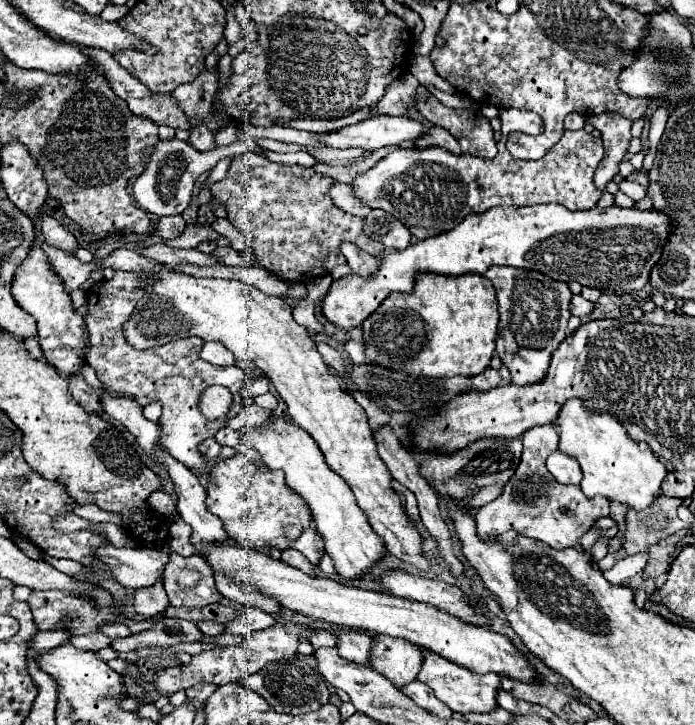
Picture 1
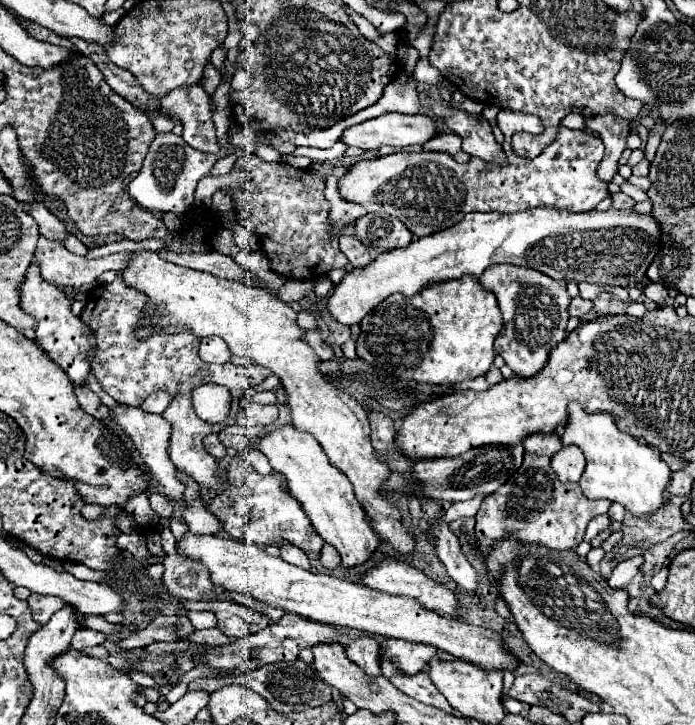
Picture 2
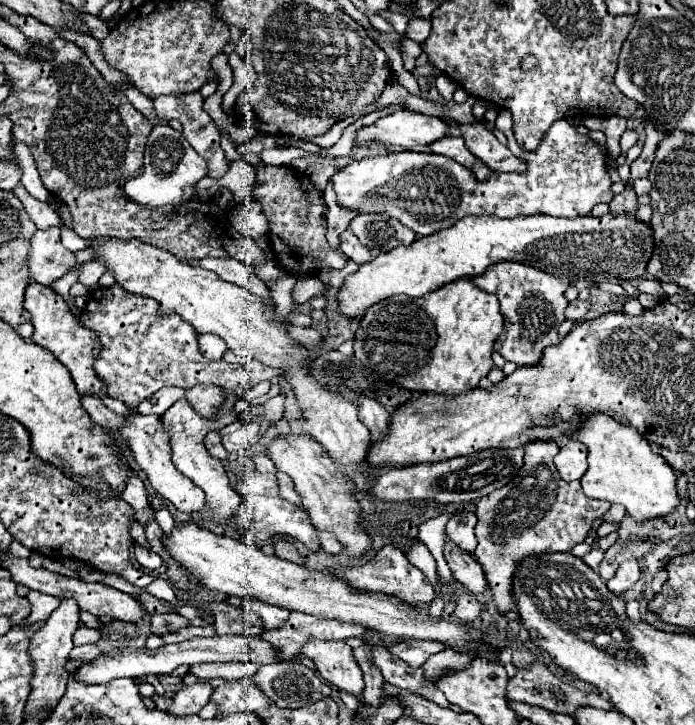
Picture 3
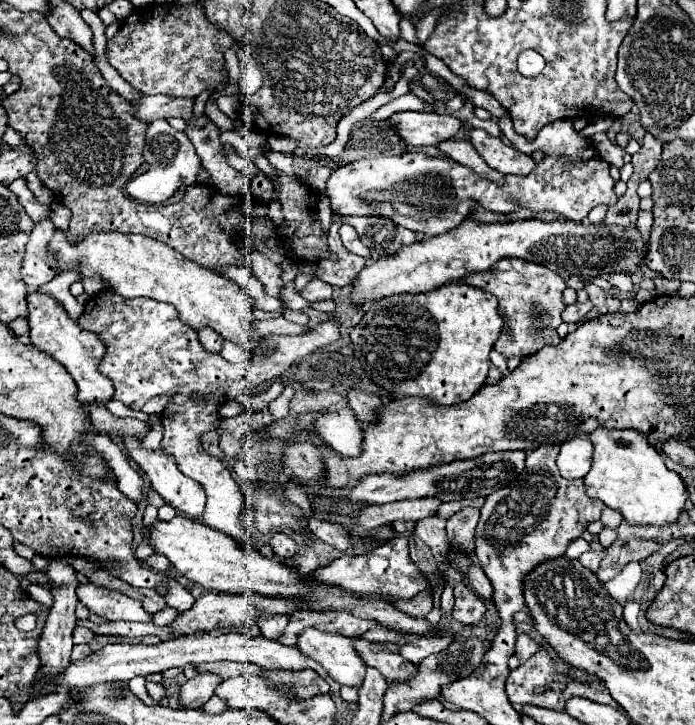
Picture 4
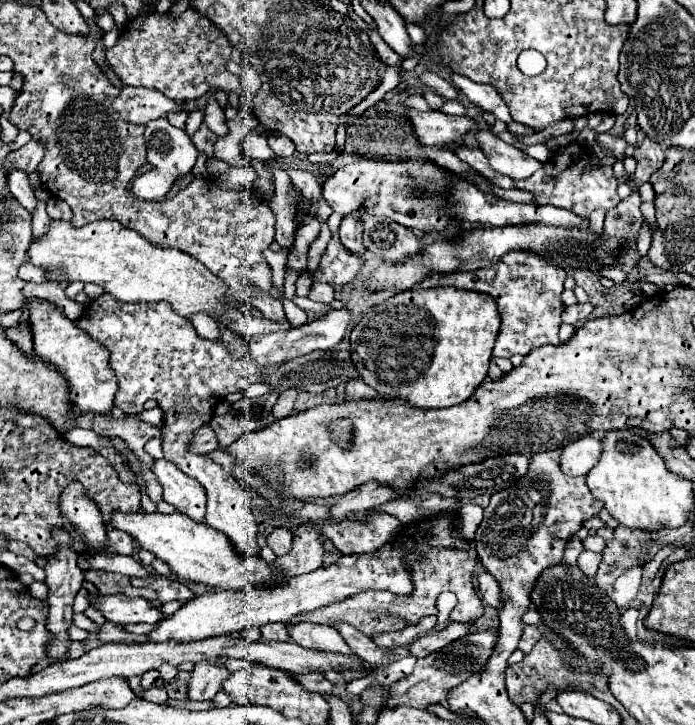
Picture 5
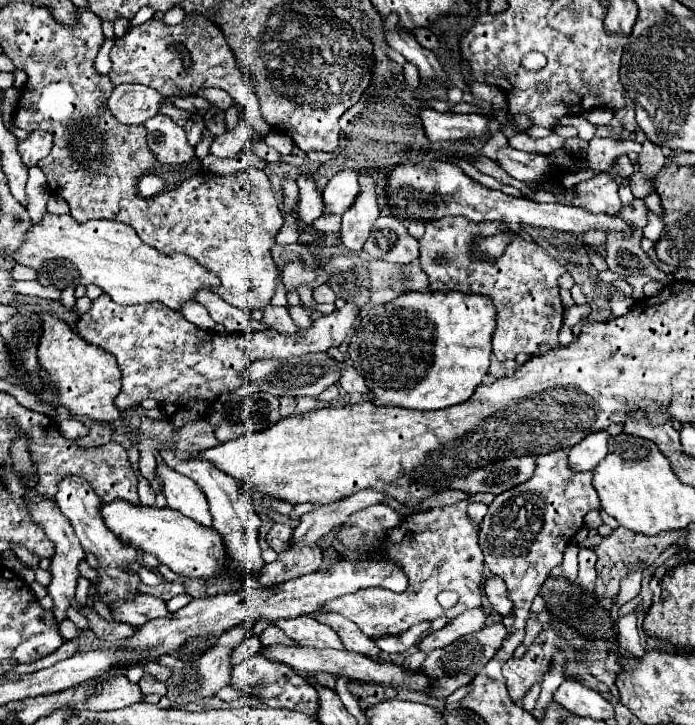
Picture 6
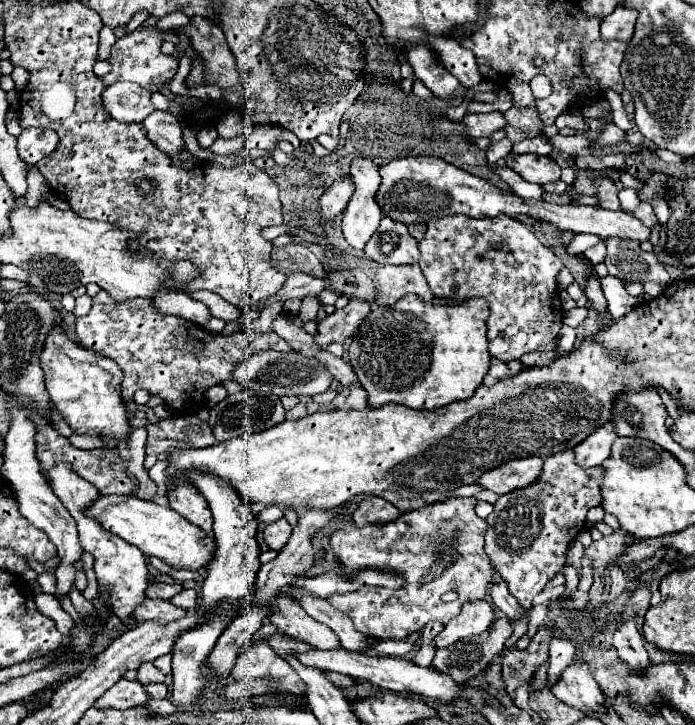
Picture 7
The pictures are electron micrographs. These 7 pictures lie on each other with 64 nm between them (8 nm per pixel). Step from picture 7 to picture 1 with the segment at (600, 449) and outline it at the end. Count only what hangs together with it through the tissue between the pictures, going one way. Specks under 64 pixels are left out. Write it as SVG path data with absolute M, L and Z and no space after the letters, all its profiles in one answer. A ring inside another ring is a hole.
M560 450L548 456L546 466L560 484L580 484L580 480L582 480L582 470L580 470L580 464L576 462L576 458L570 454L564 454Z

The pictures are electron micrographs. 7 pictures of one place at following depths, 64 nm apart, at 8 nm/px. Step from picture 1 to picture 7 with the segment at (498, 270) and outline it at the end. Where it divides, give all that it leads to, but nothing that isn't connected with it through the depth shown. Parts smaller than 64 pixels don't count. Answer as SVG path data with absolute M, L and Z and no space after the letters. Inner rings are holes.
M506 214L496 218L468 218L468 216L446 216L428 222L428 232L420 240L420 268L428 280L432 294L440 300L468 300L480 296L490 304L488 316L488 342L490 354L502 362L522 358L526 352L538 350L548 352L558 346L558 332L562 326L562 304L556 286L556 274L564 266L562 260L544 246L536 234L520 220Z

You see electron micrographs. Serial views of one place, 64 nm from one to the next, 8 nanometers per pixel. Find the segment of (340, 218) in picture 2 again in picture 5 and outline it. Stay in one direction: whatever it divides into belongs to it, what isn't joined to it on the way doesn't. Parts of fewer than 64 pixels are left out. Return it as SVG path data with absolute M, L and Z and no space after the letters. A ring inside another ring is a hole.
M338 234L332 236L328 250L322 256L324 268L318 268L314 272L314 282L328 282L328 284L346 284L354 280L358 270L362 268L364 260L352 252L348 252L340 242Z

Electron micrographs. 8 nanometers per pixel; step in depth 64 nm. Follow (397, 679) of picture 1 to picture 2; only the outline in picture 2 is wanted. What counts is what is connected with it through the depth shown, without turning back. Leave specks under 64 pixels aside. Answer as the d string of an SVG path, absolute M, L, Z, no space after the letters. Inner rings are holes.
M386 640L380 646L380 656L396 662L396 666L408 674L416 674L426 668L428 660L438 652L436 646L420 644L420 642L408 642L408 640Z

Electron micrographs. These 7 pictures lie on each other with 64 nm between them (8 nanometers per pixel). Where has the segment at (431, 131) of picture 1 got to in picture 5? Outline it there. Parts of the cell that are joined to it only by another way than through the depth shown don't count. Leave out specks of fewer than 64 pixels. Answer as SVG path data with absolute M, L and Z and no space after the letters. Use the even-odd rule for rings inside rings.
M462 146L456 150L458 158L462 162L466 162L470 168L474 168L478 174L482 174L484 178L492 180L492 176L498 176L496 170L492 170L492 166L488 164L488 158L486 154L480 150L480 148L468 148L468 146Z

